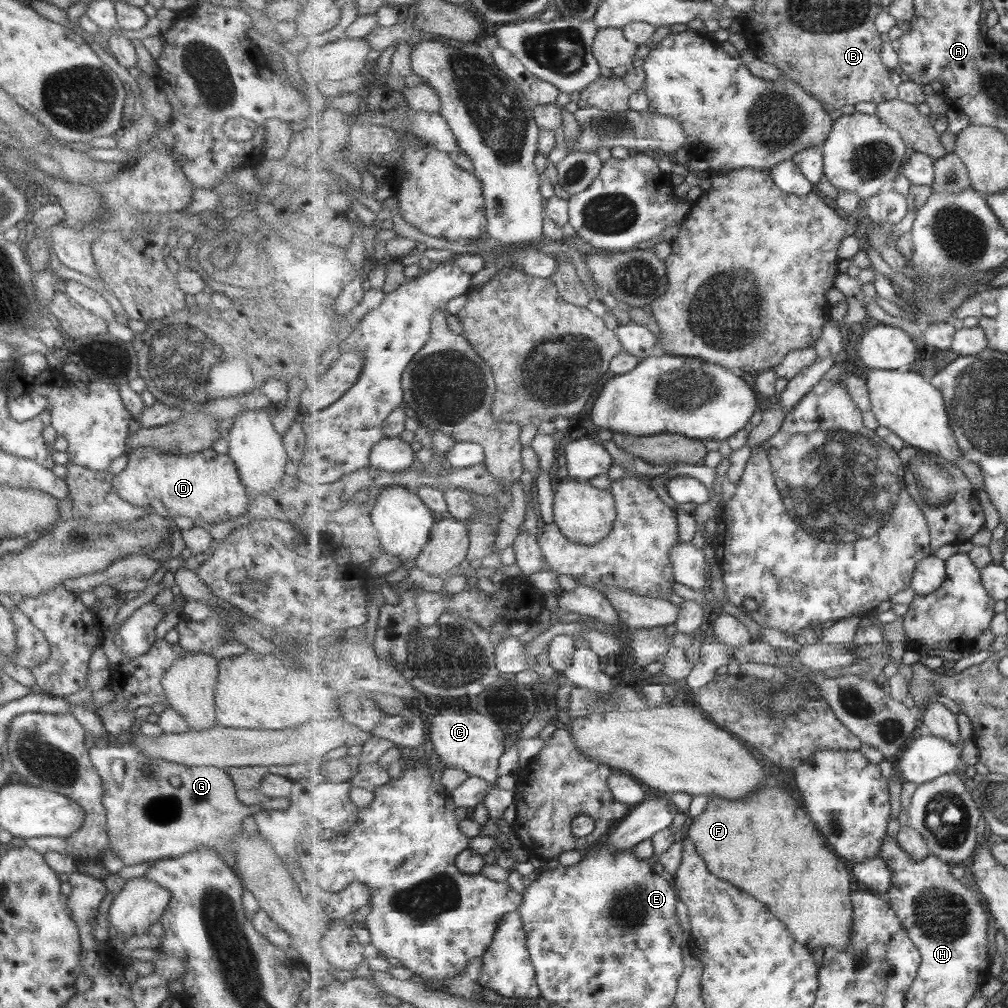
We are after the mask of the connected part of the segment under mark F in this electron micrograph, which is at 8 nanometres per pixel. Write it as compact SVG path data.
M765 784L761 790L742 799L731 800L717 796L709 797L705 810L691 818L688 838L701 852L709 868L713 868L715 876L731 884L745 888L751 896L765 902L779 920L787 924L787 928L796 937L797 942L804 944L812 951L814 948L834 946L844 949L852 936L854 913L851 904L851 874L847 870L847 862L839 858L835 851L827 848L827 842L817 830L815 822L807 816L805 810L797 806L791 794L779 786Z

